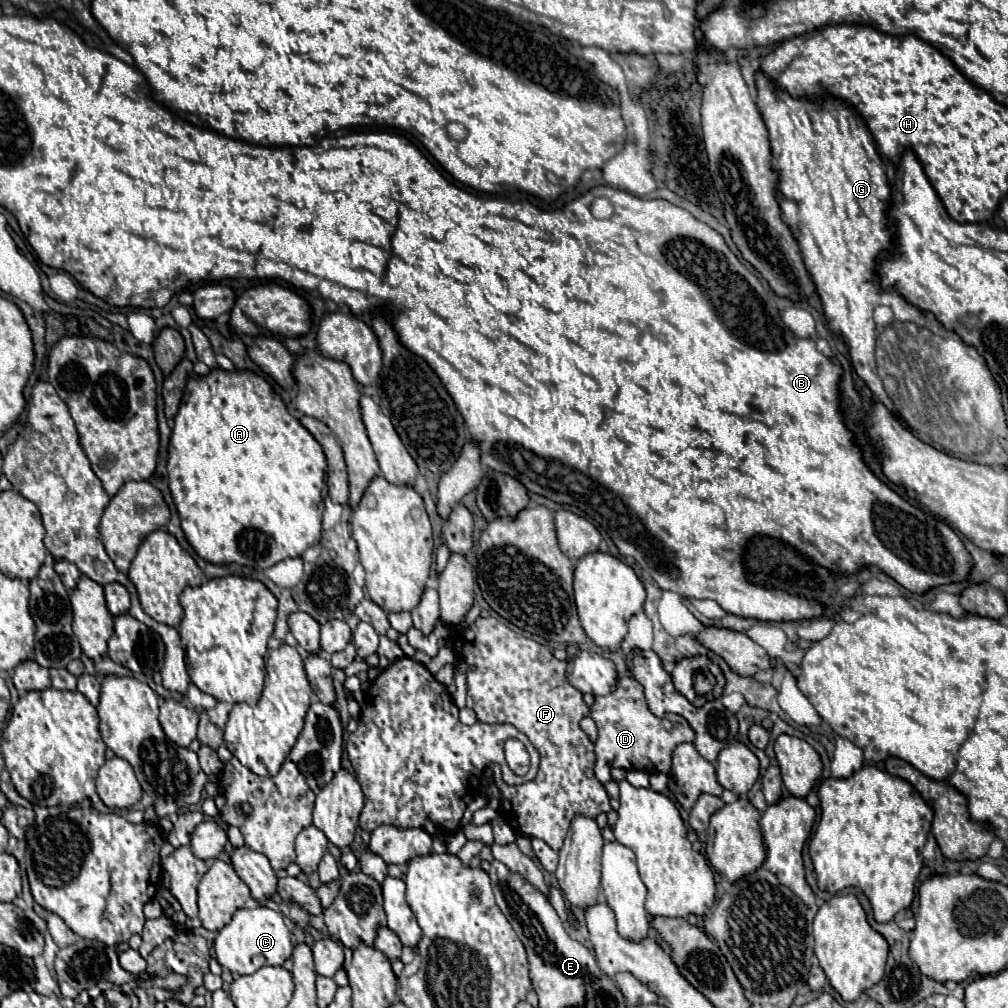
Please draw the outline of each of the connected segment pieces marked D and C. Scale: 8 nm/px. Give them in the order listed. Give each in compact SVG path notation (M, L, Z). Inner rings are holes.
M634 677L618 679L616 689L604 697L596 695L590 705L590 717L596 721L596 777L606 783L612 780L611 769L640 769L648 773L668 773L670 755L678 743L692 743L694 731L680 715L668 713L656 717L646 703L642 685Z
M256 905L252 909L238 909L232 921L224 929L220 929L214 939L218 963L238 975L250 975L264 965L282 965L286 959L290 959L292 949L292 933L284 923L284 915L264 905Z

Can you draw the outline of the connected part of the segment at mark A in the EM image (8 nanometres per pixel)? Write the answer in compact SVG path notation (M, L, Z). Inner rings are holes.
M212 369L208 375L194 375L184 391L180 409L174 417L174 427L172 427L172 435L170 435L170 445L168 445L168 477L170 477L170 491L172 491L172 499L174 505L178 509L180 515L180 523L182 523L182 531L188 539L188 543L192 545L192 549L206 561L210 563L218 563L218 565L228 565L228 563L238 563L238 565L246 565L246 567L272 567L274 563L286 559L286 557L300 557L308 547L318 545L320 541L320 523L322 523L322 499L324 499L324 477L326 477L326 459L322 453L320 443L288 413L282 397L272 389L272 385L244 369L234 369L234 371L226 371L226 369Z

